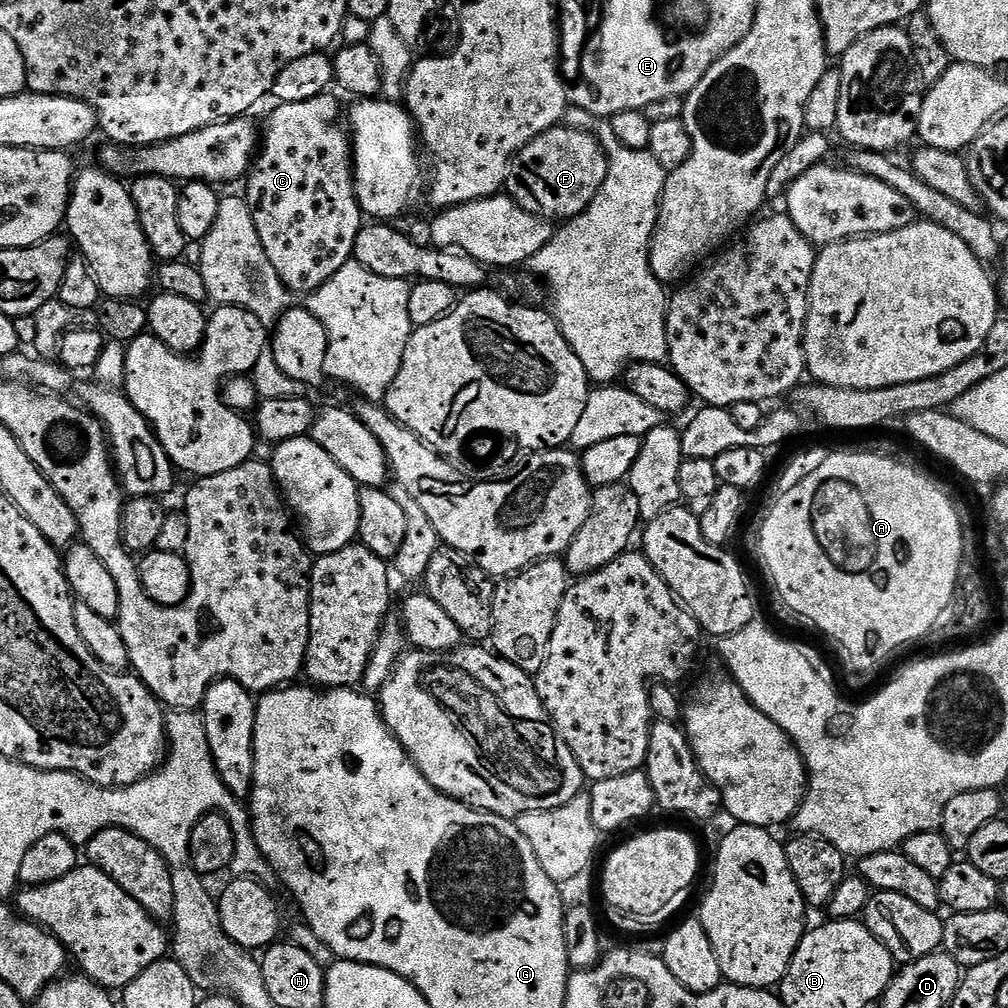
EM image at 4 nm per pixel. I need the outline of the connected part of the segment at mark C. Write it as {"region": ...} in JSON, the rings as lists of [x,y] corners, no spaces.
{"region":[[[325,94],[318,98],[310,98],[306,102],[277,103],[275,107],[276,109],[268,116],[268,129],[265,132],[263,129],[262,132],[262,147],[259,149],[258,155],[255,157],[250,169],[250,175],[247,177],[247,180],[249,180],[246,199],[250,206],[250,214],[254,218],[254,226],[258,230],[258,238],[266,250],[266,258],[270,258],[270,266],[274,266],[278,278],[282,278],[285,288],[293,294],[299,294],[299,292],[311,294],[318,291],[326,282],[330,282],[330,278],[334,278],[334,274],[338,274],[338,270],[342,270],[342,266],[346,266],[348,261],[352,259],[354,238],[358,238],[362,227],[360,203],[356,197],[356,173],[354,171],[352,141],[349,133],[345,129],[343,132],[332,121],[338,119],[340,116],[340,104],[332,97],[332,94]]]}

